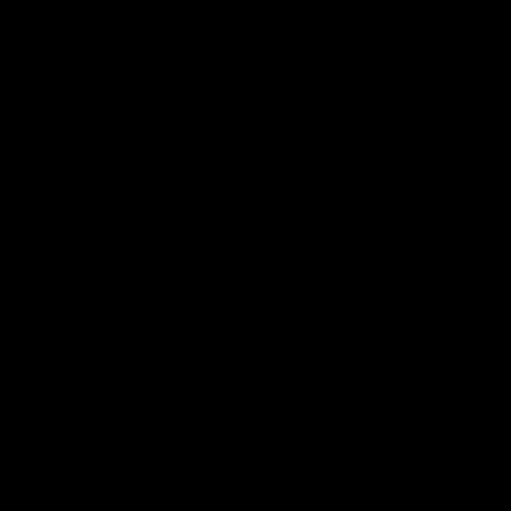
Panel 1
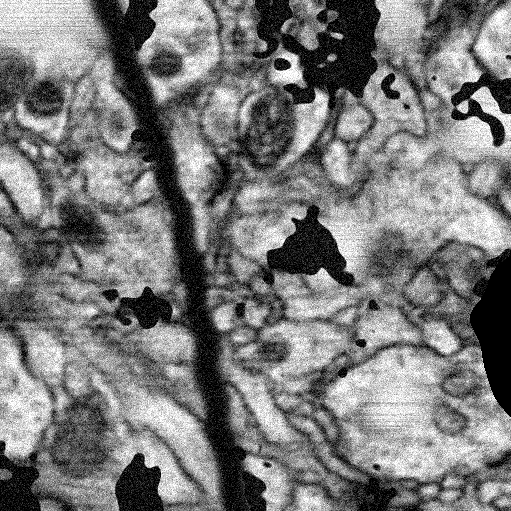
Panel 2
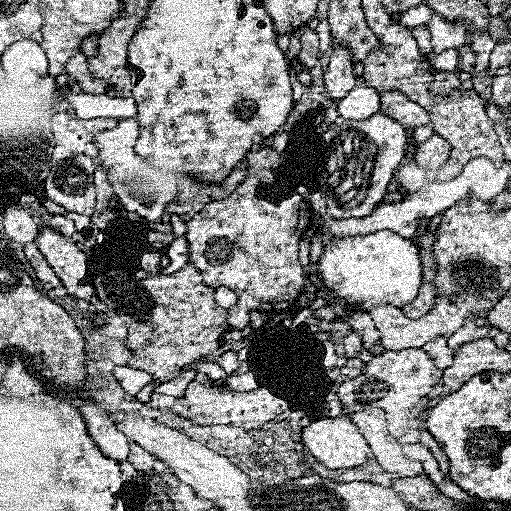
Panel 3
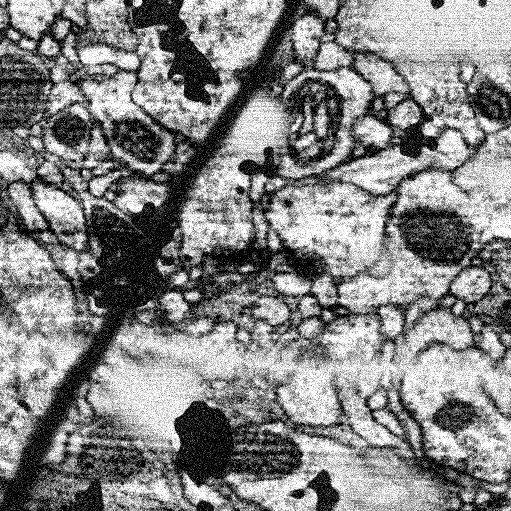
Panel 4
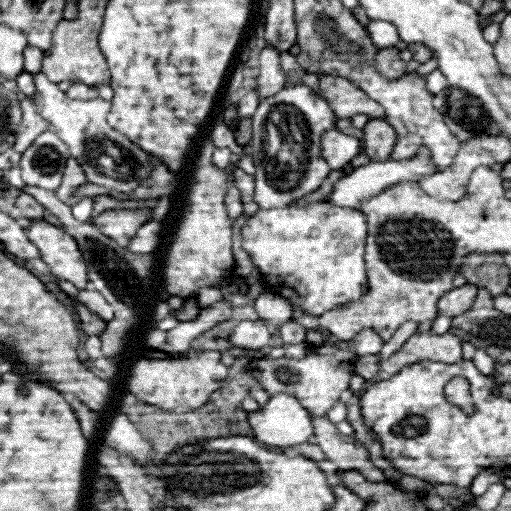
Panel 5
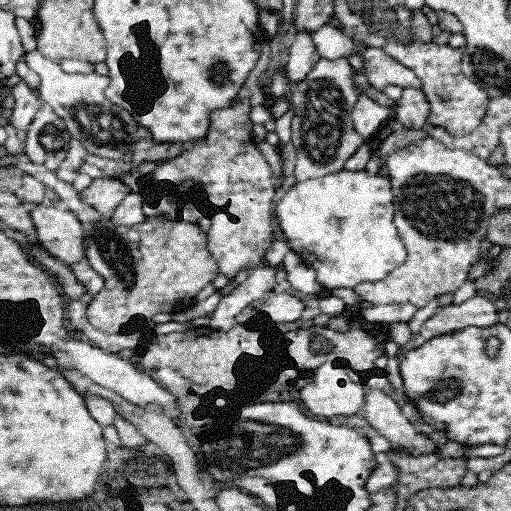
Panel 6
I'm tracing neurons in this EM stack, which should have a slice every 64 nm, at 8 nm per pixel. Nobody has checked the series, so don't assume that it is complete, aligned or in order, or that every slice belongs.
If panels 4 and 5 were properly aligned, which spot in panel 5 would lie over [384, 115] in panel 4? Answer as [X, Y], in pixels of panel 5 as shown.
[354, 133]

